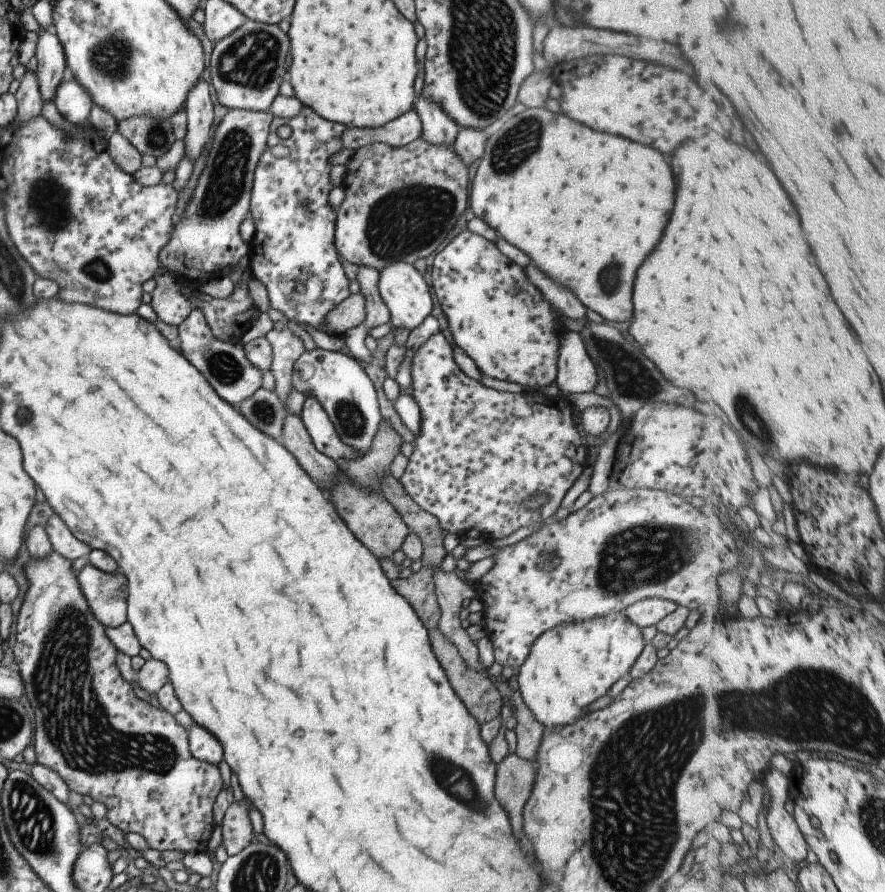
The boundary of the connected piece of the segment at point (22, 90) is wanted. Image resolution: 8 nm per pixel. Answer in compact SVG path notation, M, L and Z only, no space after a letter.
M26 71L20 87L15 94L18 108L15 123L17 126L26 124L32 118L38 118L43 111L42 94L38 88L38 76L35 72Z

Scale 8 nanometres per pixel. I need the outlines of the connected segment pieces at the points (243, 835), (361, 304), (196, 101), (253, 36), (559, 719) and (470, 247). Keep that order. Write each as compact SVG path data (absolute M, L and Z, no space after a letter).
M248 798L233 802L228 806L224 819L221 823L223 827L222 844L228 856L238 854L252 842L255 836L250 821L250 810L252 802Z
M358 291L345 297L332 312L326 316L326 334L343 338L347 330L356 328L364 322L366 316L366 298Z
M202 79L190 90L190 94L186 98L185 111L187 116L187 133L184 138L184 156L190 158L194 164L205 150L210 130L212 130L212 125L214 124L214 104L212 96L210 96L210 84L208 82Z
M247 20L218 41L210 60L210 78L220 104L229 109L268 111L278 96L278 88L287 78L286 58L289 51L288 35L279 25Z
M617 613L615 616L598 616L598 618L594 616L592 620L584 620L584 622L564 622L538 636L536 642L530 646L528 658L519 666L517 688L522 700L544 729L568 726L584 718L590 712L588 706L594 704L597 698L606 695L612 684L618 682L634 666L644 646L646 643L643 632L623 613Z
M467 229L436 253L432 268L431 289L447 318L448 330L455 344L474 360L482 373L527 386L528 392L540 393L541 388L555 382L560 346L558 338L563 329L562 314L530 282L522 266L502 254L495 243Z

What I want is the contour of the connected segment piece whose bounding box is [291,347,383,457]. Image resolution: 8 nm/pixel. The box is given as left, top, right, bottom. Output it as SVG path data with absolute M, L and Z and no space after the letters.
M319 347L308 350L294 362L291 385L304 396L312 396L320 402L344 444L356 448L362 457L368 454L383 416L378 405L376 387L354 356Z

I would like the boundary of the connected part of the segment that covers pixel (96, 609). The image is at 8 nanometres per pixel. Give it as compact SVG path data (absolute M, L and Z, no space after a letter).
M88 563L78 572L78 584L96 620L106 628L122 626L127 620L128 580L120 574L102 572Z

